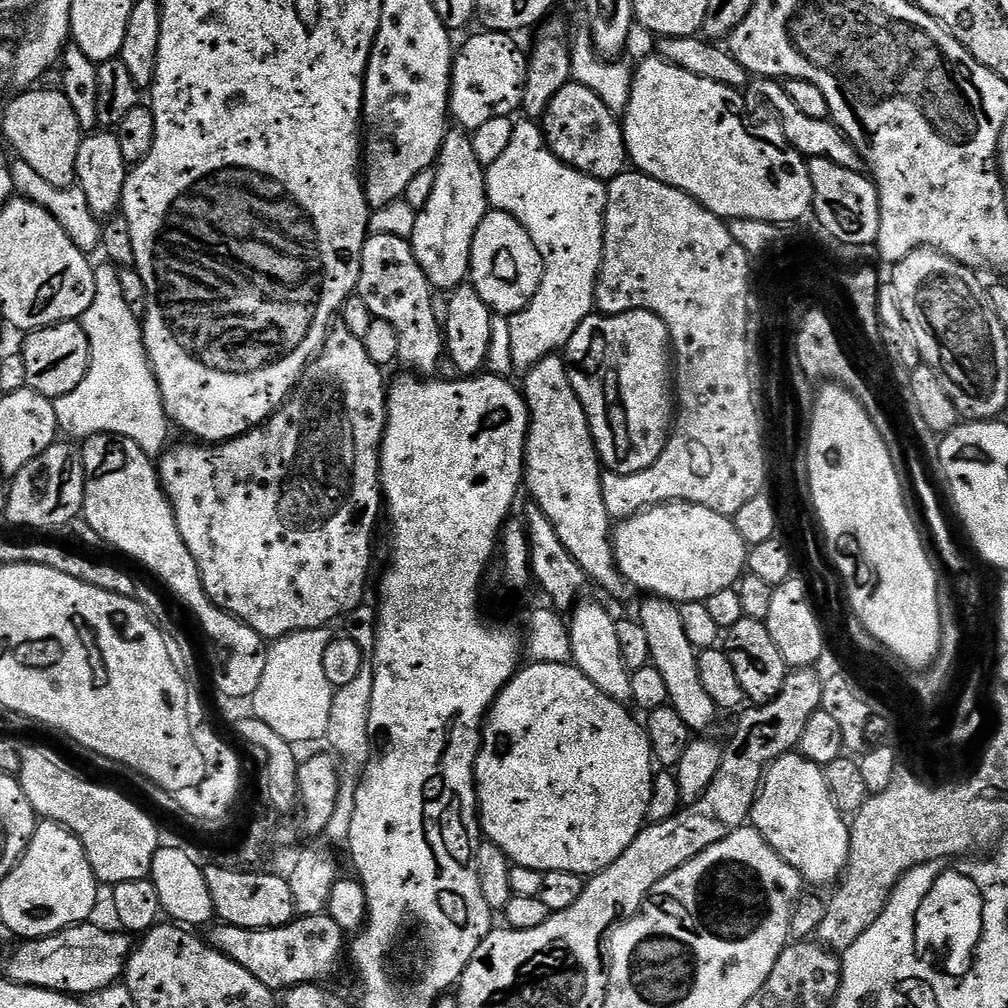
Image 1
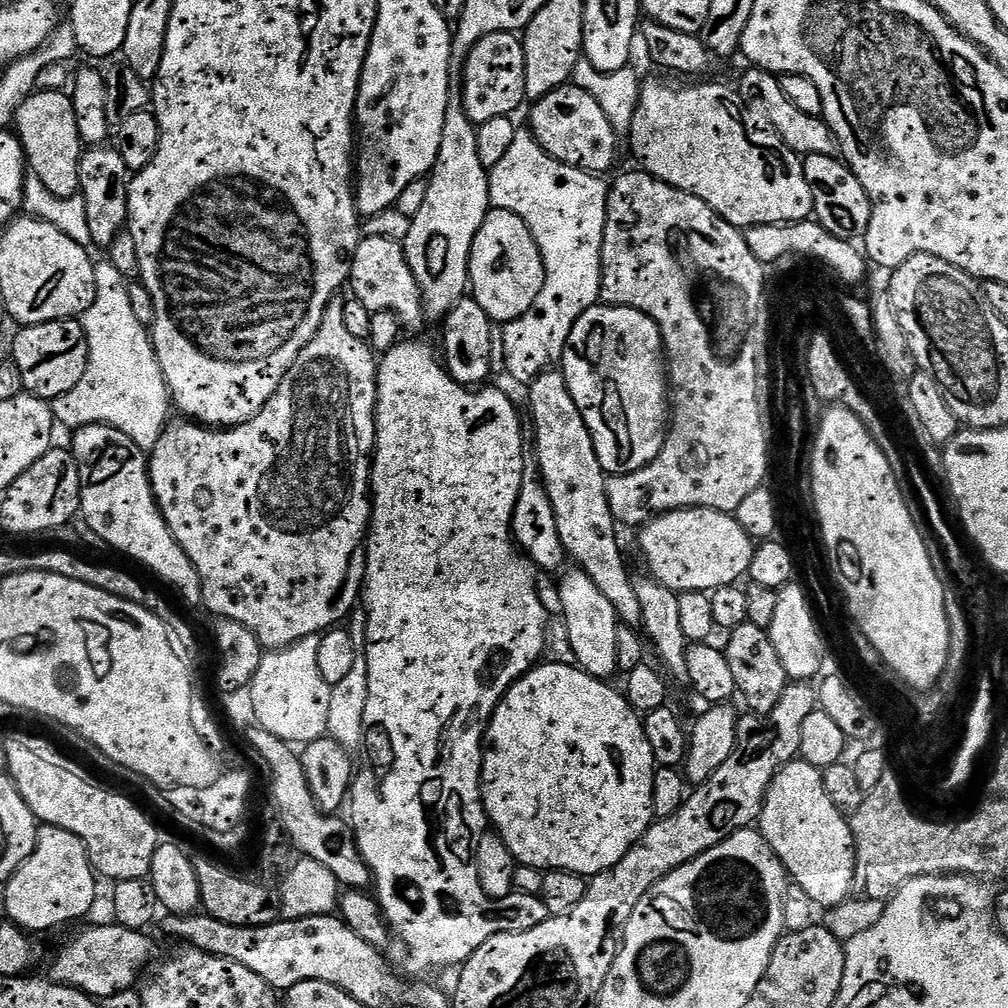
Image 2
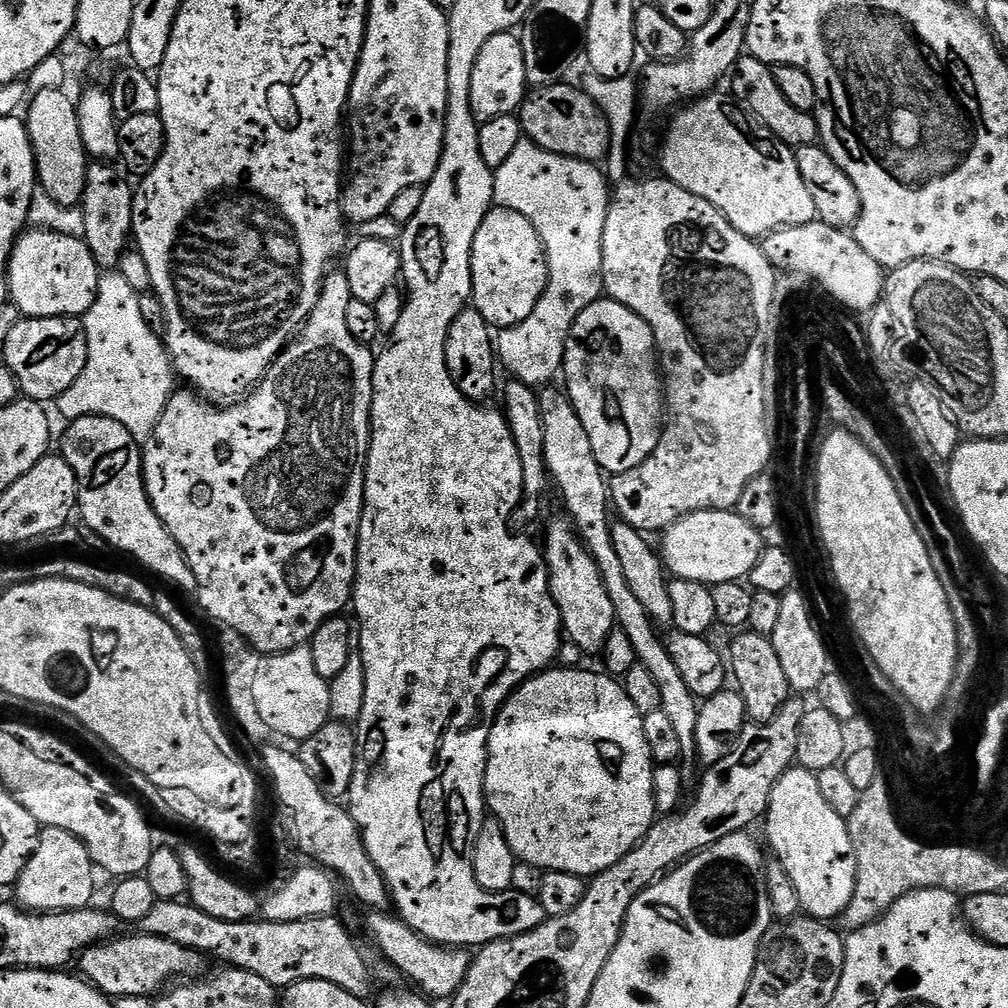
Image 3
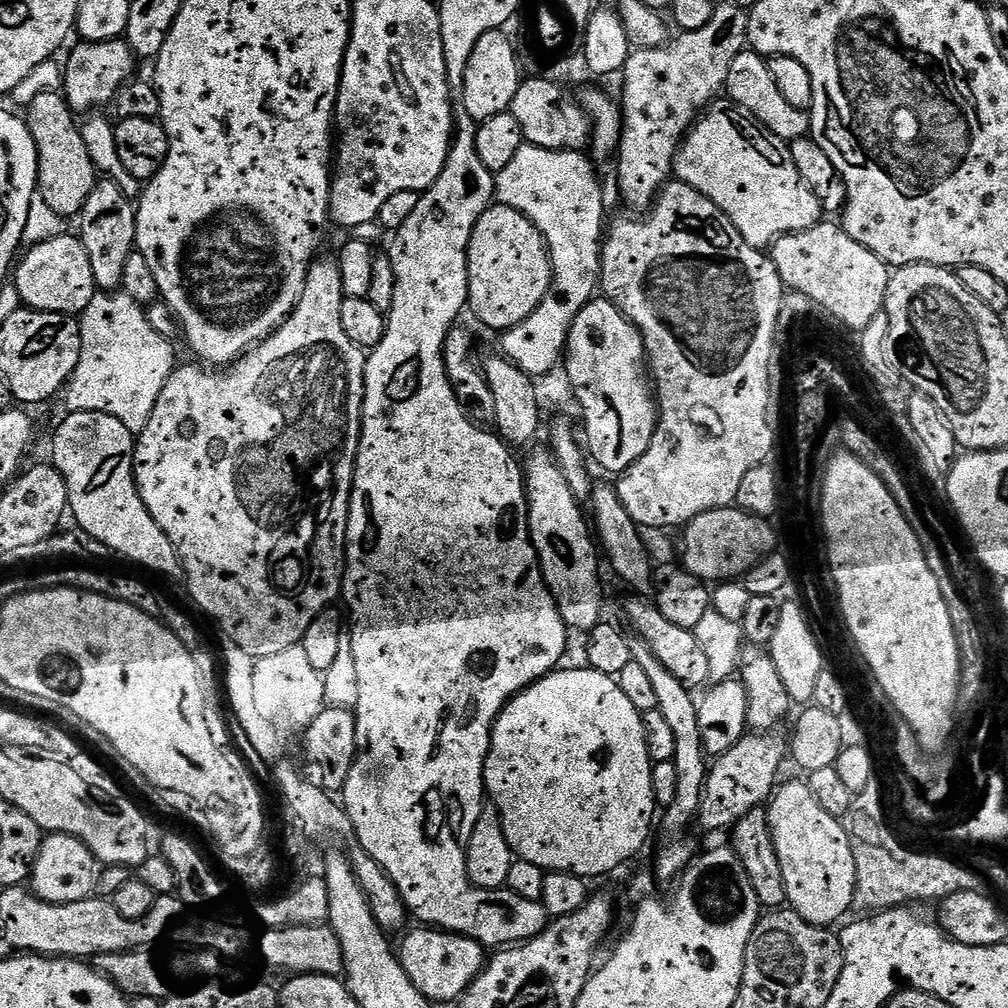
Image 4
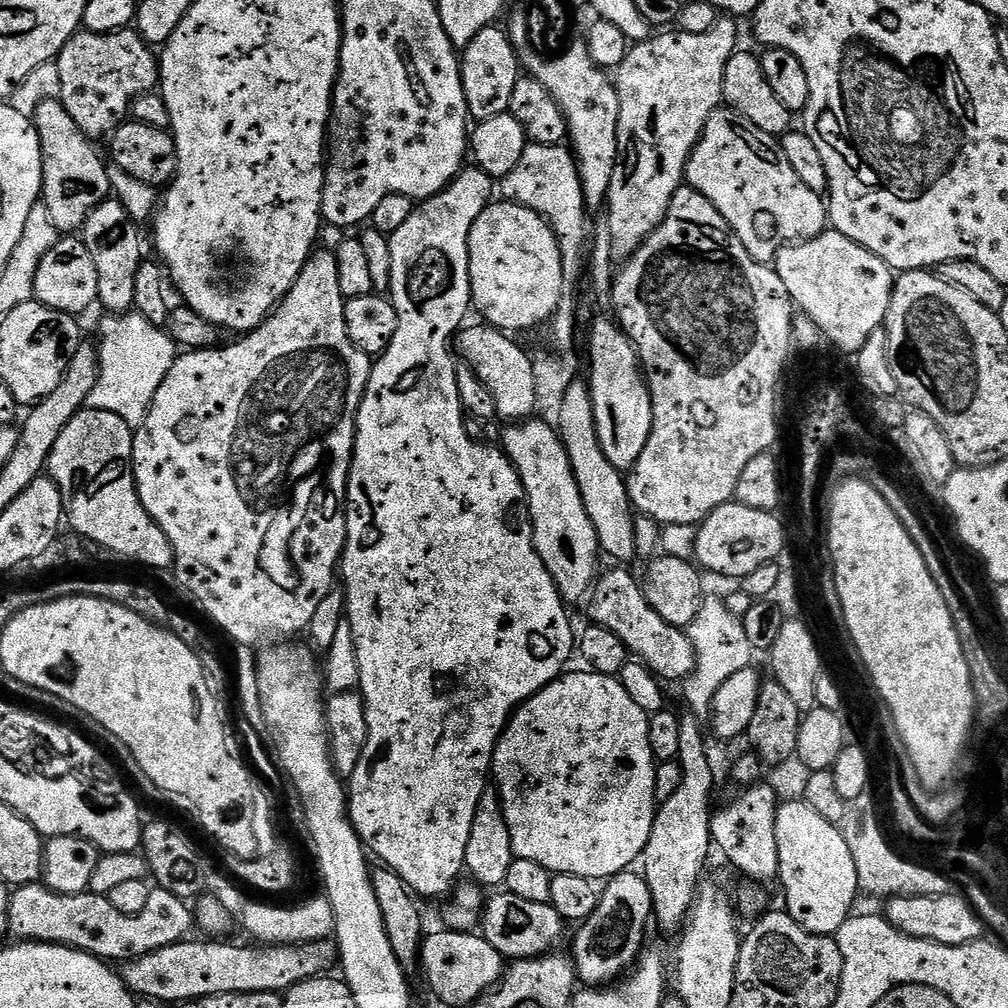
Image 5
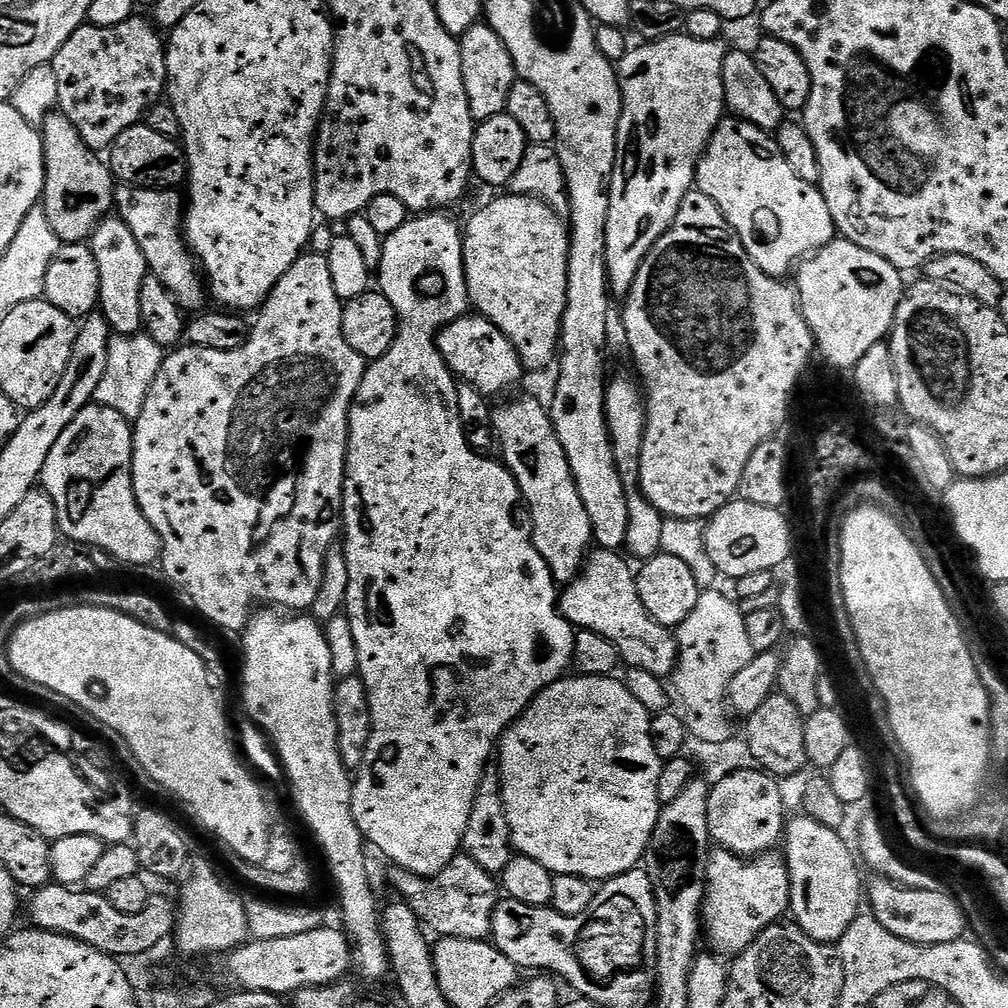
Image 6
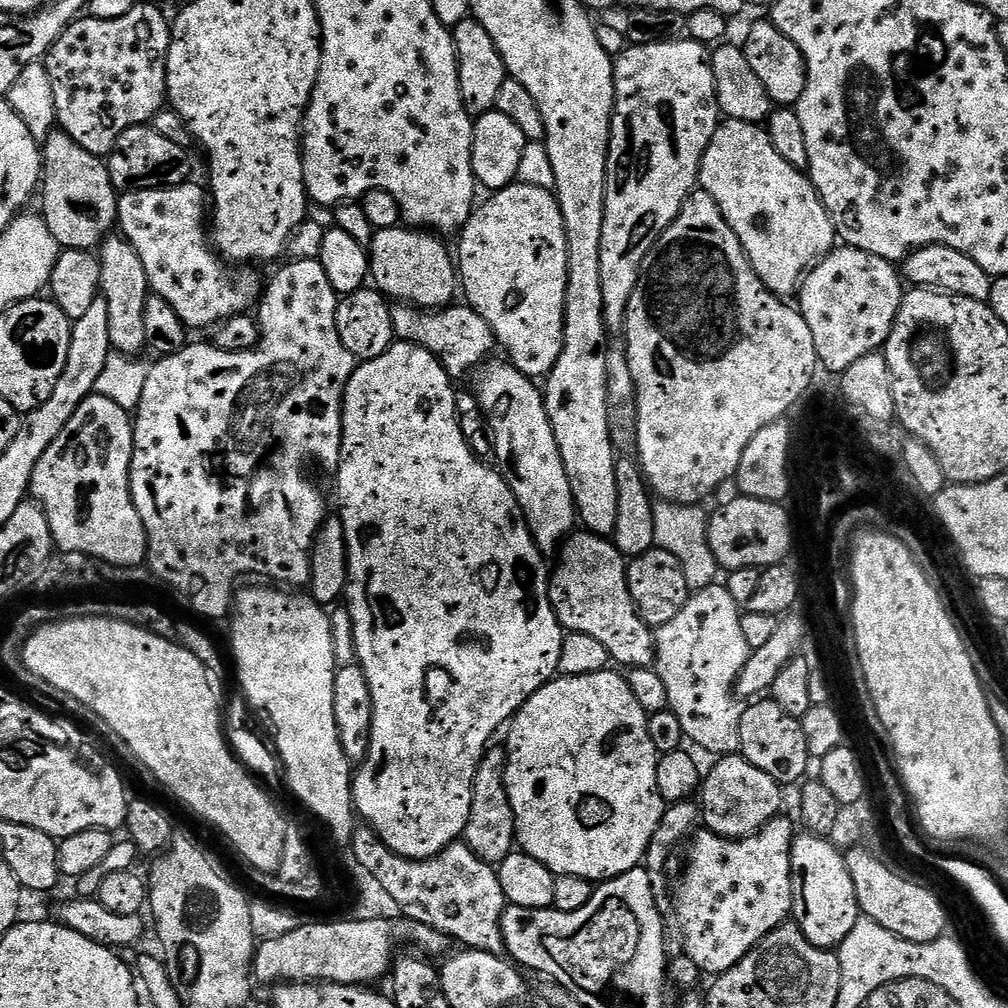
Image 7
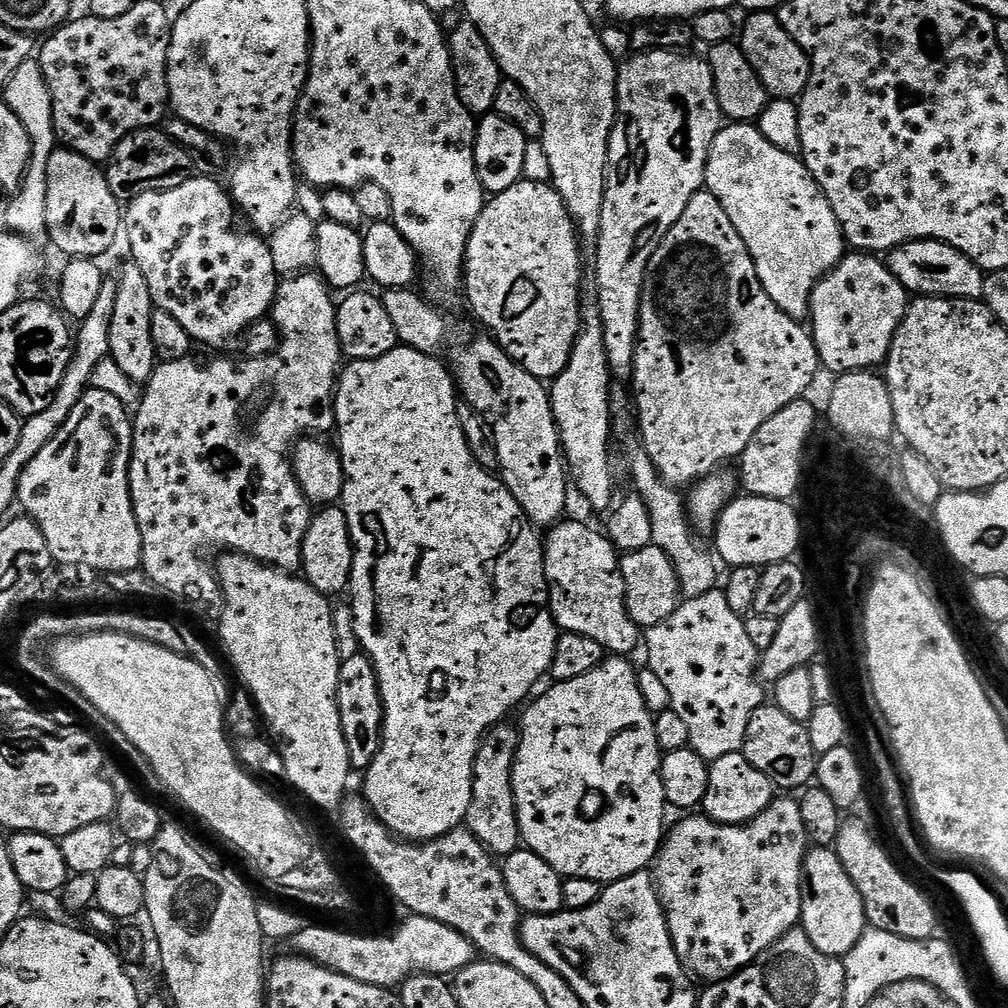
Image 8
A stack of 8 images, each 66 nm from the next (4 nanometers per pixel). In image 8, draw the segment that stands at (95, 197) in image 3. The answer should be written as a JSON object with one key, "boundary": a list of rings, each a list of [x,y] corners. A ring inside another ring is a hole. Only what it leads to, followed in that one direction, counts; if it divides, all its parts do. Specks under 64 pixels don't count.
{"boundary":[[[131,262],[125,264],[116,280],[118,296],[114,302],[114,319],[110,321],[108,355],[111,360],[118,362],[126,378],[130,378],[137,386],[143,386],[147,384],[158,363],[154,338],[150,338],[150,318],[154,309],[150,298],[150,286],[146,286],[146,277],[142,275],[142,270],[138,270],[138,266]]]}

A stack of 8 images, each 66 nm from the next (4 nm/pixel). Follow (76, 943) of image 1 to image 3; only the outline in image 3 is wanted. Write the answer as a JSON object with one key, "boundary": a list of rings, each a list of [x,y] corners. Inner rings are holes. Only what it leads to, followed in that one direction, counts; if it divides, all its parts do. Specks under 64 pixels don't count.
{"boundary":[[[120,934],[111,940],[105,940],[103,944],[85,948],[78,956],[79,975],[109,998],[121,996],[152,998],[163,993],[173,983],[172,976],[196,978],[205,971],[203,968],[206,957],[203,952],[195,952],[193,948],[178,946],[178,942],[170,942],[157,936],[124,935]]]}

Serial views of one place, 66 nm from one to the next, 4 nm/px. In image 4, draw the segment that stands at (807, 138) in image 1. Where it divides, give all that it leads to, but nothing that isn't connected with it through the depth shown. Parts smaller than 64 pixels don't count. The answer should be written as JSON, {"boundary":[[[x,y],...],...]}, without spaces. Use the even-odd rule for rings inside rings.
{"boundary":[[[745,50],[738,54],[738,58],[734,58],[734,62],[730,62],[730,74],[726,74],[724,92],[727,99],[745,108],[757,120],[760,127],[777,136],[779,140],[791,142],[803,140],[809,135],[809,113],[798,110],[790,106],[790,102],[786,102],[786,97],[778,90],[774,78],[770,75],[767,59],[758,53]]]}

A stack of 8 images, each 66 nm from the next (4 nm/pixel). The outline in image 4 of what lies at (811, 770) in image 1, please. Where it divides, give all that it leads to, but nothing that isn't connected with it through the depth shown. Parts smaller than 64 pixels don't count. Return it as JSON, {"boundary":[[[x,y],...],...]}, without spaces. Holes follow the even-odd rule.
{"boundary":[[[807,783],[783,784],[775,789],[766,811],[774,850],[782,866],[787,907],[808,924],[828,928],[835,920],[843,921],[848,907],[853,907],[856,898],[854,854],[843,823],[818,806],[818,798],[814,798]]]}

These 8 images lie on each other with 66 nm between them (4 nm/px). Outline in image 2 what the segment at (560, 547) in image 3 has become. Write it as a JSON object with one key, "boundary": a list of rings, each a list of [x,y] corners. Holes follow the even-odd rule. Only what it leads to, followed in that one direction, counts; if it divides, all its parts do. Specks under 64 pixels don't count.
{"boundary":[[[569,567],[560,578],[560,608],[564,611],[562,632],[570,638],[570,645],[577,655],[577,665],[599,680],[608,680],[618,672],[618,630],[621,625],[614,606],[610,606],[602,590],[598,590],[598,586],[594,586],[594,582],[590,582],[588,575],[580,568]]]}

